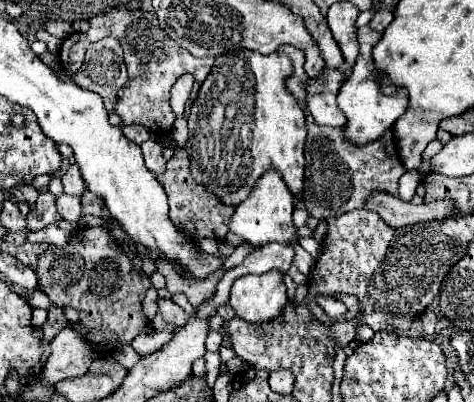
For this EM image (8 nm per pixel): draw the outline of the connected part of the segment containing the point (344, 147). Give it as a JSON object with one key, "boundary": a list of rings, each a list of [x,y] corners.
{"boundary":[[[308,117],[306,123],[308,123],[308,139],[304,149],[306,155],[304,207],[312,217],[328,219],[352,209],[360,209],[364,207],[372,191],[388,191],[396,195],[398,179],[402,177],[406,167],[398,159],[392,131],[384,133],[384,137],[374,141],[372,147],[356,147],[344,141],[340,129],[336,127],[320,127],[312,123],[312,117]]]}

